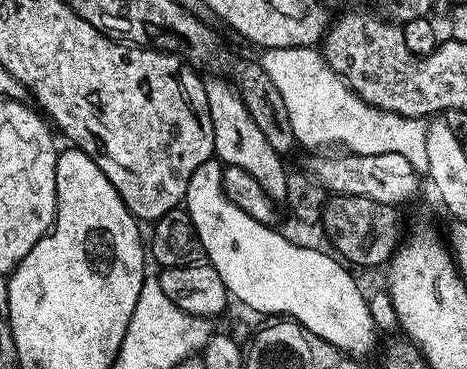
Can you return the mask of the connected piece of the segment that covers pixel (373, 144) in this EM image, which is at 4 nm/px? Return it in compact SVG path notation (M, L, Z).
M311 46L265 49L262 55L266 76L274 80L274 88L278 88L282 104L286 104L286 112L290 112L297 143L302 146L336 145L336 148L362 156L394 152L406 156L417 172L427 171L425 119L407 118L364 101L329 68L319 49Z

